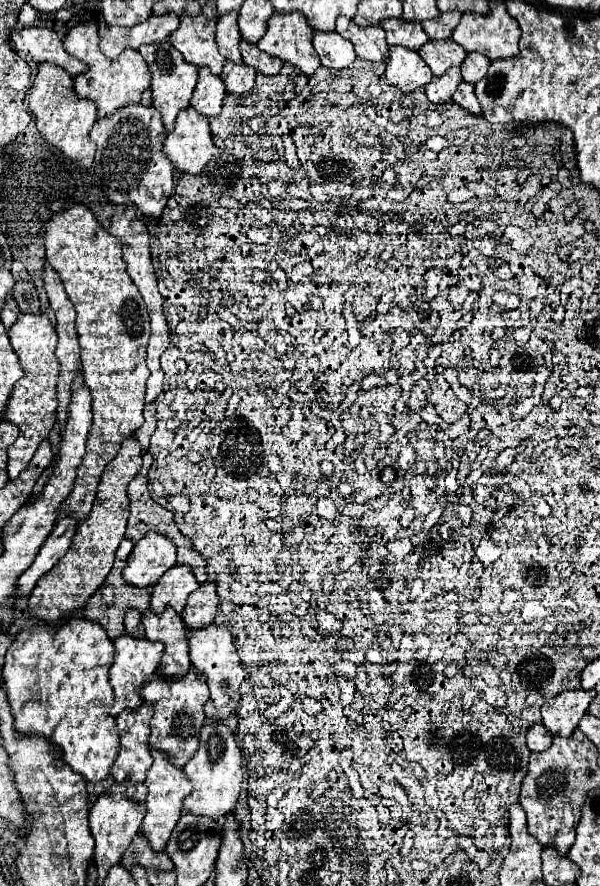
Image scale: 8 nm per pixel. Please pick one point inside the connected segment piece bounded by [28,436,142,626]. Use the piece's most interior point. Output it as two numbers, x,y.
65,589

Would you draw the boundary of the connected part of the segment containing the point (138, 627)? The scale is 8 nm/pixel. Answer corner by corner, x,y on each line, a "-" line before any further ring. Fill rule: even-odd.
130,610
124,618
124,624
126,624
126,632
136,636
136,638
142,638
144,636
144,626
140,622
140,614
136,610

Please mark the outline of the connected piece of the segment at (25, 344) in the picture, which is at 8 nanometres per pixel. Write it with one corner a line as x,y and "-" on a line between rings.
20,314
16,324
8,330
8,336
14,352
20,358
20,366
24,370
24,376
14,384
14,390
10,394
8,408
6,408
6,420
20,428
18,440
8,448
8,474
10,478
16,478
30,464
36,448
40,446
42,440
48,438
52,426
56,424
56,408
58,408
56,384
60,376
58,372
60,362
54,354
58,336
46,316

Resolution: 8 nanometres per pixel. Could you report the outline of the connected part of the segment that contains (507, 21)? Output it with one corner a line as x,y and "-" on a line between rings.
490,2
490,14
488,16
480,16
480,14
474,14
474,12
462,14
460,24
454,28
452,40
456,40
456,44
460,44
466,52
484,54
490,60
512,58
512,56
516,56
516,52
520,52
518,50
520,28
518,28
518,22
506,12
504,2

